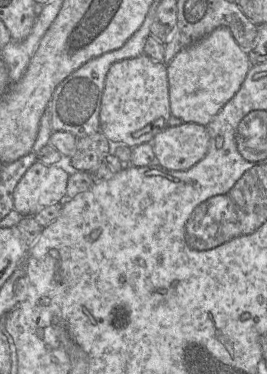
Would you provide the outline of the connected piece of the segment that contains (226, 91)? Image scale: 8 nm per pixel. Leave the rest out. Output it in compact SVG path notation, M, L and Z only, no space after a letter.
M225 26L217 27L206 37L183 48L167 64L171 114L183 122L194 122L207 126L239 90L250 67L248 53L238 45L231 30Z

